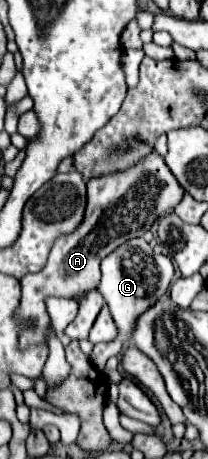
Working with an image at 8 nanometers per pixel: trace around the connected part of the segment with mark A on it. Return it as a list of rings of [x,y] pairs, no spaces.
[[[149,153],[145,159],[133,163],[133,167],[121,169],[121,171],[113,171],[113,173],[105,173],[99,179],[89,179],[87,181],[87,211],[85,211],[85,219],[79,225],[79,229],[73,235],[65,235],[61,239],[55,241],[49,261],[47,265],[39,271],[39,273],[29,273],[21,279],[21,303],[17,309],[17,321],[29,323],[27,329],[23,329],[19,333],[19,345],[27,347],[31,343],[45,343],[45,333],[49,327],[49,315],[45,309],[45,297],[47,295],[55,295],[55,297],[73,297],[77,293],[85,293],[91,289],[99,287],[99,279],[101,279],[101,269],[99,263],[113,253],[121,243],[135,239],[135,237],[143,237],[153,223],[173,211],[177,207],[177,203],[181,203],[183,199],[183,189],[177,183],[177,179],[173,177],[173,173],[169,171],[169,167],[165,165],[163,157],[159,153]]]

